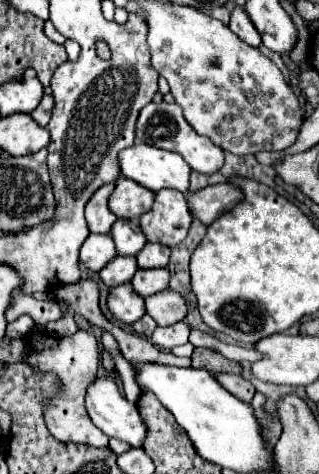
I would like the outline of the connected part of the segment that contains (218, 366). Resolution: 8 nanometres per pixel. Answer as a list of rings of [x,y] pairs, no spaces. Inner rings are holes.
[[[194,348],[190,360],[192,360],[192,368],[204,368],[212,376],[216,376],[220,372],[242,374],[242,366],[238,362],[232,362],[232,360],[224,358],[220,352],[216,352],[212,348]]]

